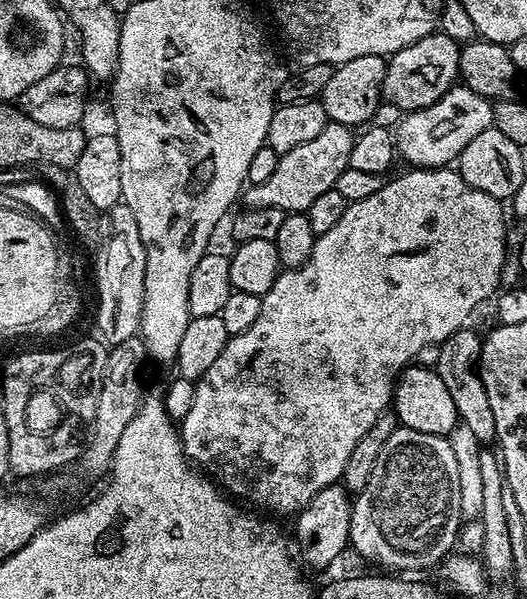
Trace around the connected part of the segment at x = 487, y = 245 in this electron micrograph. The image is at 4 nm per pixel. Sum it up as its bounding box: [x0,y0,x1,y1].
[180,167,506,515]

